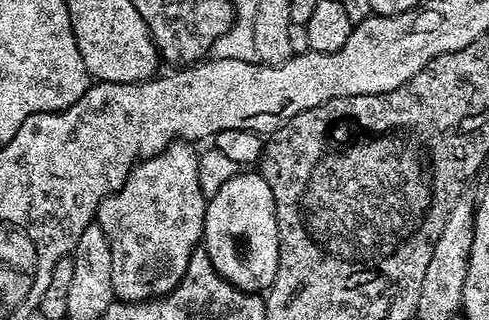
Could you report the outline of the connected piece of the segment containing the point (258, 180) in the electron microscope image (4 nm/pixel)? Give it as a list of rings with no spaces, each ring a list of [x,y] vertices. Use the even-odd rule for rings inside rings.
[[[238,172],[214,196],[207,199],[204,207],[204,236],[202,249],[208,253],[212,267],[228,281],[231,286],[249,292],[264,292],[272,285],[278,272],[278,256],[280,241],[278,240],[278,224],[276,223],[276,205],[274,192],[270,192],[270,184],[259,172]]]

